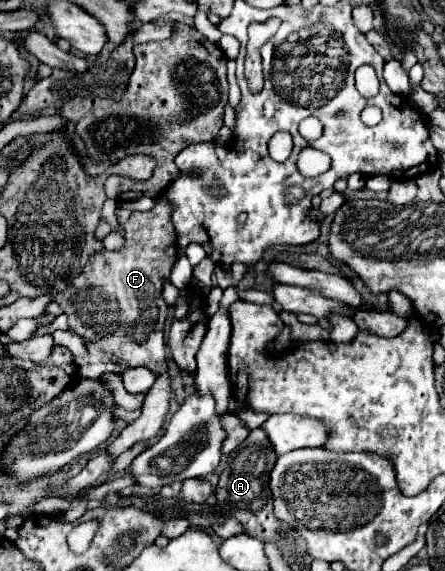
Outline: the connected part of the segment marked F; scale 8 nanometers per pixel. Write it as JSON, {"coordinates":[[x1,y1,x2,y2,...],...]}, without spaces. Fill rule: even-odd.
{"coordinates":[[156,201,150,211,134,211,130,219,122,225,126,235,126,245,122,251,102,251,88,259,82,273,74,279,74,287,66,293,56,295,56,303,68,315,68,325,76,331,86,347,88,357,76,359,78,373,82,377,100,377,102,373,120,374,124,367,148,367,157,374,157,379,146,393,142,415,130,423,122,433,108,445,108,453,118,457,130,449,136,441,154,439,170,409,170,373,168,355,164,345,164,325,166,325,166,303,160,295,162,281,170,277,170,269,176,257,176,231,170,221,170,205],[100,351,116,353,118,363,106,359]]}

